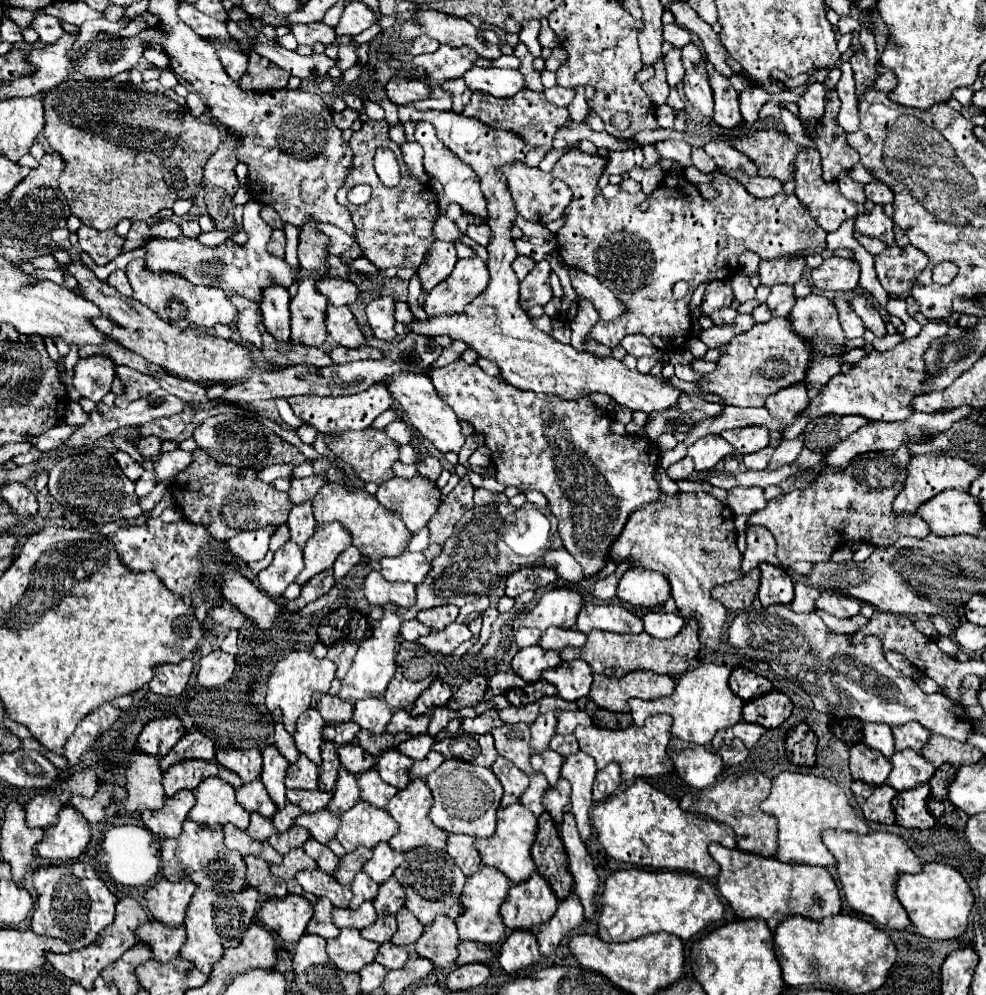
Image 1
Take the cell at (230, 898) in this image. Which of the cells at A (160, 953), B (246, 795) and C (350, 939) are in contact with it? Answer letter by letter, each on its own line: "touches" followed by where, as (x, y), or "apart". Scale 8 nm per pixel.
A: touches (186, 938)
B: apart
C: apart

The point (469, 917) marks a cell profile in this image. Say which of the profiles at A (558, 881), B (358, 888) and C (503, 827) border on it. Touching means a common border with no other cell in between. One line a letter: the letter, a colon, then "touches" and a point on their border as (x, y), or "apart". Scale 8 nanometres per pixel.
A: apart
B: apart
C: touches (499, 871)

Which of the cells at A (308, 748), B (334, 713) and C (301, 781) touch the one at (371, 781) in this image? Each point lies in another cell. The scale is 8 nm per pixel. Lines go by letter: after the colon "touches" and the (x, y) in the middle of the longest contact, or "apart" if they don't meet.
A: apart
B: apart
C: apart

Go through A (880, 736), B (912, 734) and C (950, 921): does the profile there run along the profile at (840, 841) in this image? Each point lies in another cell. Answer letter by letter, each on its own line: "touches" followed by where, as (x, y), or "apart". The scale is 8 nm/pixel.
A: apart
B: apart
C: touches (897, 896)

